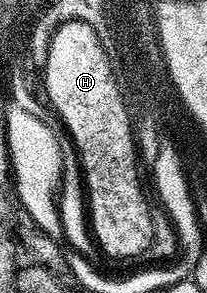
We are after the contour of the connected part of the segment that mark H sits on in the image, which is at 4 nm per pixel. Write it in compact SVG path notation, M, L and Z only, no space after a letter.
M68 22L59 27L51 38L44 75L44 90L50 97L49 105L54 106L55 112L62 117L63 124L70 129L74 146L78 149L77 157L81 163L85 197L88 199L88 219L94 242L100 247L101 253L106 253L110 258L145 255L153 239L153 222L150 215L151 203L146 200L142 182L138 179L140 157L136 149L136 130L132 125L132 114L129 114L131 111L122 97L122 90L110 66L110 58L88 23Z

